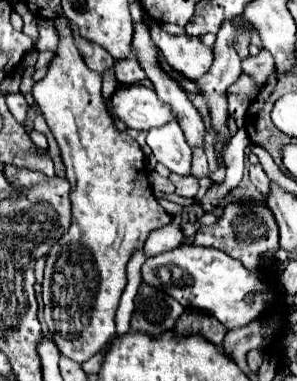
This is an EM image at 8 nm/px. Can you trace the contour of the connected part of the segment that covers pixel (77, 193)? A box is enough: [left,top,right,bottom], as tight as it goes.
[32,17,172,363]

